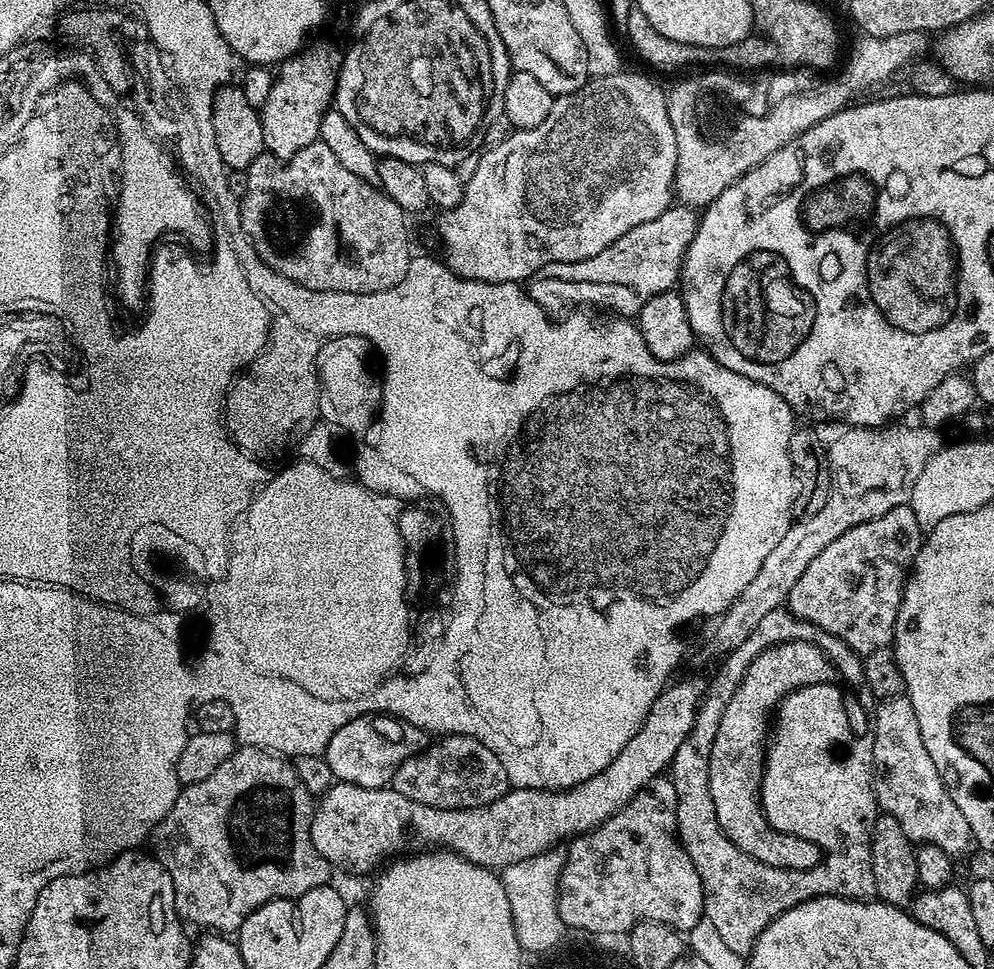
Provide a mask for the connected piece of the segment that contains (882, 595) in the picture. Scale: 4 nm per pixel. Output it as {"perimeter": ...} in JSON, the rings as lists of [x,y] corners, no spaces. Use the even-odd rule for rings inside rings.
{"perimeter":[[[902,503],[896,508],[890,510],[881,517],[874,518],[872,521],[862,522],[854,525],[852,528],[845,528],[840,537],[834,539],[821,550],[816,558],[802,572],[802,576],[793,583],[787,595],[786,608],[787,611],[794,613],[798,618],[802,618],[808,622],[814,622],[814,626],[818,626],[822,630],[826,630],[830,634],[834,634],[834,638],[841,645],[847,646],[855,650],[859,654],[869,652],[875,648],[887,648],[892,644],[892,629],[896,627],[896,611],[900,609],[900,597],[904,591],[904,581],[906,579],[906,569],[911,565],[914,559],[914,553],[918,547],[918,536],[916,540],[916,530],[918,523],[907,503]]]}

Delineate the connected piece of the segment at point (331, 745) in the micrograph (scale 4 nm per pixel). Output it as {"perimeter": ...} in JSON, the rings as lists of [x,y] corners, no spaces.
{"perimeter":[[[361,714],[345,719],[341,728],[331,729],[328,742],[322,749],[322,757],[337,781],[345,780],[367,788],[385,787],[389,783],[393,765],[410,754],[407,742],[388,741],[387,734],[376,729],[375,719],[375,715]]]}

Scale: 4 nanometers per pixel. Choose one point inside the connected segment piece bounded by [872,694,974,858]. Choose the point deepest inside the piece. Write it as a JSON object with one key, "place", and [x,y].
{"place":[908,787]}

